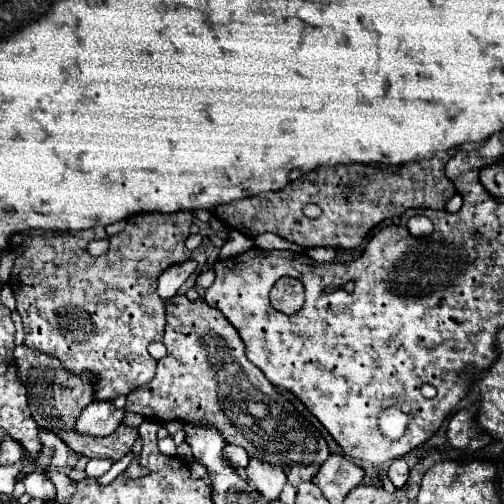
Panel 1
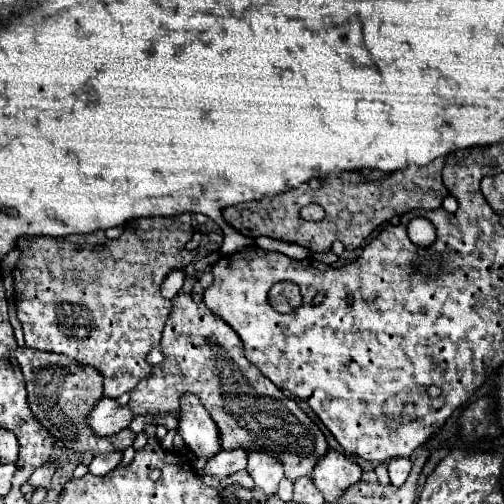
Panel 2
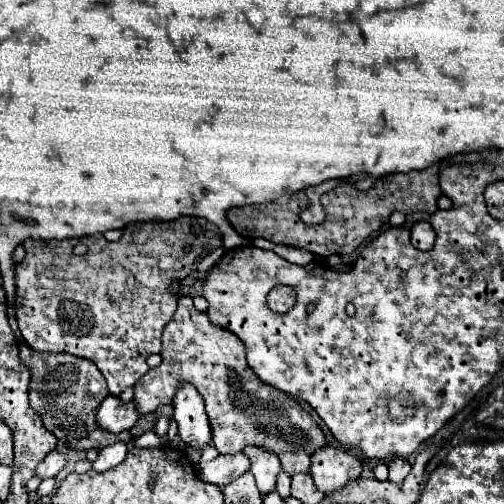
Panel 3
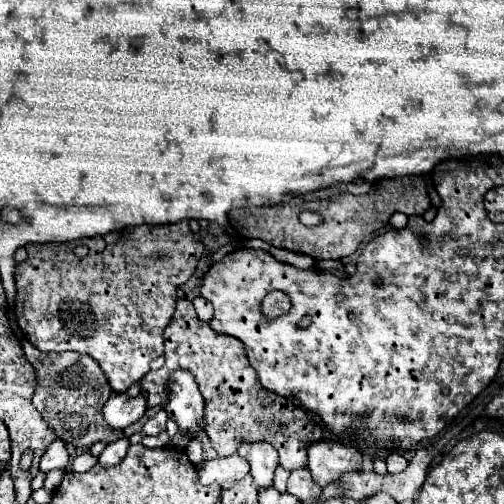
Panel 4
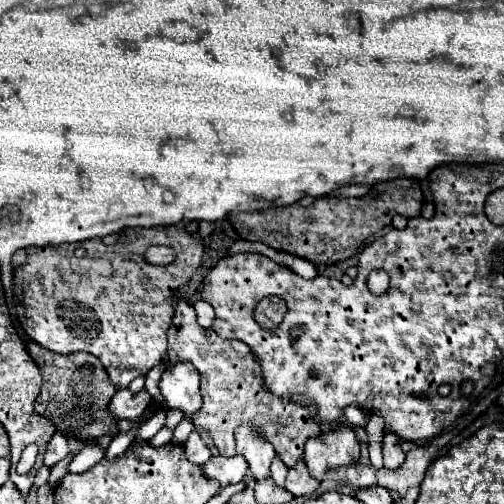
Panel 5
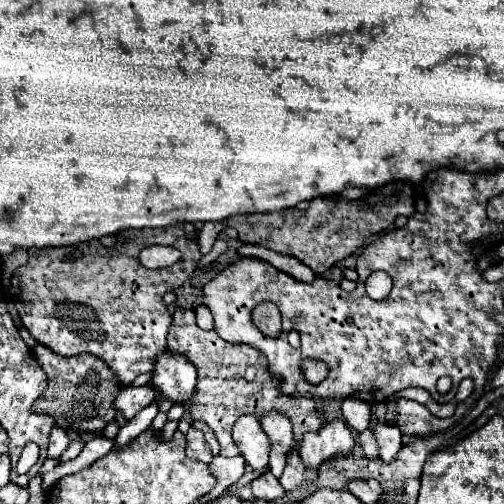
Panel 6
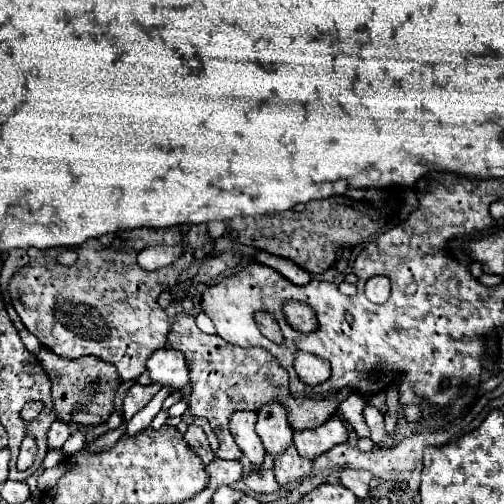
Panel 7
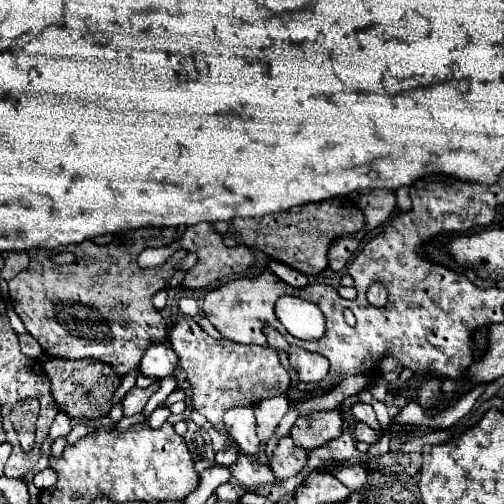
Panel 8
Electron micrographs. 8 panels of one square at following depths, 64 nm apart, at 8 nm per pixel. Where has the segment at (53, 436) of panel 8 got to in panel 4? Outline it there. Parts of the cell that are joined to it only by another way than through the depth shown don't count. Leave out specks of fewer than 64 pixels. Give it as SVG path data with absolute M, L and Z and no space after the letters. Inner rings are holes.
M54 440L50 444L50 448L44 452L42 460L40 460L40 472L48 474L48 472L52 472L56 468L66 468L68 460L70 458L68 458L68 452L64 448L64 442L62 440Z

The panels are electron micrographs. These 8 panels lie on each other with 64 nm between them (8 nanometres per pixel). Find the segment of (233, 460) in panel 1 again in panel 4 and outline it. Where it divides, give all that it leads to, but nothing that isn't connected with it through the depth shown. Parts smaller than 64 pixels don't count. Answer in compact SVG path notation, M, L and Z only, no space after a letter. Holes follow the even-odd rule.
M234 454L228 458L214 458L198 464L200 480L208 484L220 484L222 488L234 486L240 478L248 474L248 470L250 470L250 464L240 454Z

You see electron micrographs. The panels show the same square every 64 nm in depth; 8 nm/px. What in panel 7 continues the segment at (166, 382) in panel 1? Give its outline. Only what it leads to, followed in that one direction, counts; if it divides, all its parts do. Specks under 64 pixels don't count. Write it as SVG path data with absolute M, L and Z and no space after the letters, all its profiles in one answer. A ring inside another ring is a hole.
M178 314L174 318L174 324L168 334L168 342L174 350L184 352L188 366L190 366L190 385L192 392L190 395L189 410L194 417L206 418L210 426L214 428L220 447L216 456L224 460L240 460L243 454L234 442L232 434L228 432L228 420L232 418L232 412L238 410L260 410L264 404L278 402L288 410L288 420L294 430L306 430L306 428L316 428L328 420L338 404L348 398L350 390L342 390L336 396L328 398L296 398L288 392L288 374L278 366L274 356L270 352L264 352L264 348L240 348L232 346L220 336L208 336L204 334L192 314ZM254 352L264 352L264 374L260 362L252 358Z

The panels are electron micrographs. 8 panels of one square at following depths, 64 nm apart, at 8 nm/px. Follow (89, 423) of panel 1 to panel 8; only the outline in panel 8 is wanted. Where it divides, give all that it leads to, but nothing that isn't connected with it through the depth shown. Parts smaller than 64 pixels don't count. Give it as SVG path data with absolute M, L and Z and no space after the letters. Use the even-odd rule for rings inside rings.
M152 382L148 388L138 388L134 386L126 398L122 400L122 410L124 410L124 416L134 416L134 414L140 414L142 408L146 406L146 402L150 400L150 396L156 392L160 384L158 382Z

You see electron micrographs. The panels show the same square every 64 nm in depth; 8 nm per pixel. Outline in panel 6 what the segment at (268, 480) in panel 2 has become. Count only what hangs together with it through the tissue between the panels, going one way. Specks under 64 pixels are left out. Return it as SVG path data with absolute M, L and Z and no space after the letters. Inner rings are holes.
M242 416L232 430L234 442L254 472L262 472L270 458L270 440L254 416Z

